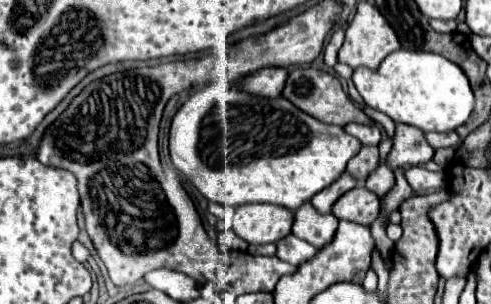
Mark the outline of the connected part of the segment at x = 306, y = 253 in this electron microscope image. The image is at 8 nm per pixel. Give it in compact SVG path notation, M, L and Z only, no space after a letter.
M285 236L285 240L277 242L277 256L293 266L299 266L307 260L311 260L317 254L317 250L307 244L305 240L299 240L297 236Z

